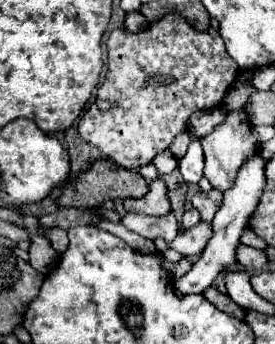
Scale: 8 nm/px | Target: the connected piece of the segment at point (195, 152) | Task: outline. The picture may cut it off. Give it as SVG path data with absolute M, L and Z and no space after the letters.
M194 141L190 143L188 147L188 153L178 161L178 169L182 173L182 177L188 181L188 183L198 183L204 173L204 153L202 153L202 147L200 147L200 141Z

